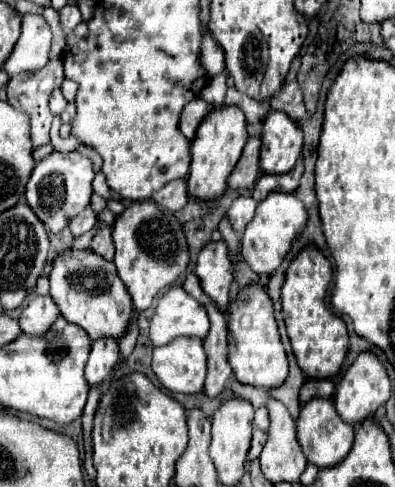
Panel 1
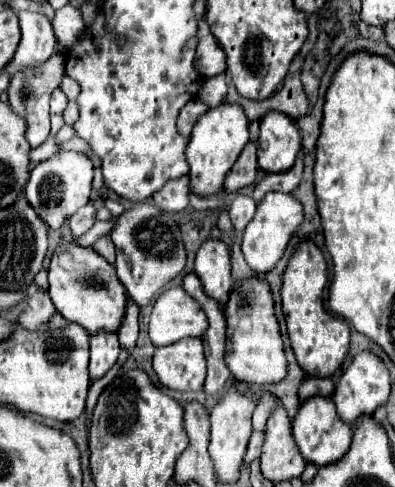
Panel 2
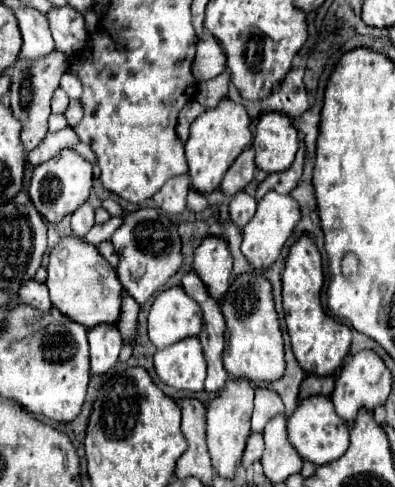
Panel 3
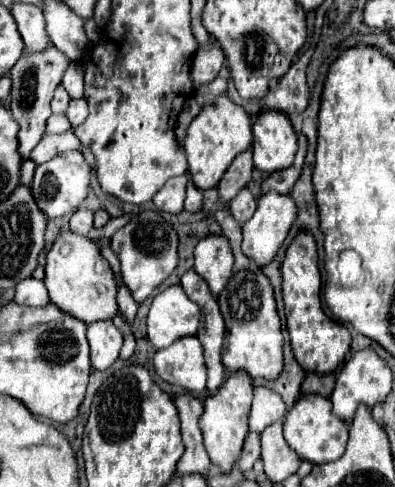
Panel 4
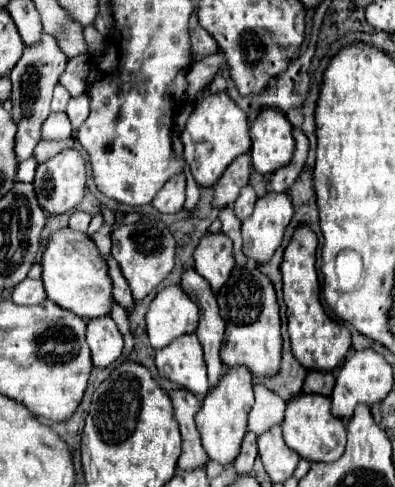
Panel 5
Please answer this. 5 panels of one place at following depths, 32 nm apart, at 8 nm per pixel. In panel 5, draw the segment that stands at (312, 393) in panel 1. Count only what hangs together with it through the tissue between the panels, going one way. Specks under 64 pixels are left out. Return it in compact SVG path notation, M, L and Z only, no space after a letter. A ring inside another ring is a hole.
M310 370L306 380L304 380L304 388L302 392L316 392L322 396L330 396L334 388L334 376L332 372L322 372L322 370Z

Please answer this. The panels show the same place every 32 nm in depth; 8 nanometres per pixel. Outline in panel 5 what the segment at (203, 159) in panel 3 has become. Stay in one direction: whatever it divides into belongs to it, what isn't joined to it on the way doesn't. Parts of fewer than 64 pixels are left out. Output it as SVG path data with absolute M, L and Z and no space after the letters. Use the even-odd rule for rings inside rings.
M208 86L204 88L202 98L196 100L194 112L188 116L180 140L184 144L184 158L190 166L190 172L200 186L214 186L222 172L228 168L228 164L234 162L240 154L248 152L252 144L246 114L226 92L212 94Z

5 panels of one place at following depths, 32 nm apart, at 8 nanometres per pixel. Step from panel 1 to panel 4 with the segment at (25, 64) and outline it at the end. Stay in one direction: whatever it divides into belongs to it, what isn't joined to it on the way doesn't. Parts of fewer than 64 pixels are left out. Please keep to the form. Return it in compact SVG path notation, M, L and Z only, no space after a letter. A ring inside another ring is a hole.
M14 2L10 6L10 12L18 24L18 32L24 40L24 50L26 52L36 52L42 50L48 40L46 40L46 30L44 30L44 18L38 6L28 4L28 2Z

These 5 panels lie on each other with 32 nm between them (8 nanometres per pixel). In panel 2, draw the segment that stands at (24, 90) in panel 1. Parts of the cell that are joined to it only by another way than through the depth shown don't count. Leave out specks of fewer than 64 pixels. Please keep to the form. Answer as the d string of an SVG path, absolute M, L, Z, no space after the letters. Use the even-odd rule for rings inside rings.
M54 54L36 68L24 68L24 70L16 72L10 80L10 88L8 88L10 106L18 116L22 116L26 120L26 140L28 140L30 148L40 146L50 134L50 96L60 86L60 80L66 70L64 64L66 64L64 54Z

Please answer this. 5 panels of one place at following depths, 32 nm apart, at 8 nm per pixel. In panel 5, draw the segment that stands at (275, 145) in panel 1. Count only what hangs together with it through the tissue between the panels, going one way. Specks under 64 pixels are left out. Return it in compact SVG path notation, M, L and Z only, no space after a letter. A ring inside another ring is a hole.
M264 108L264 112L250 122L250 138L250 156L256 172L270 174L290 162L294 152L292 124L282 112Z

